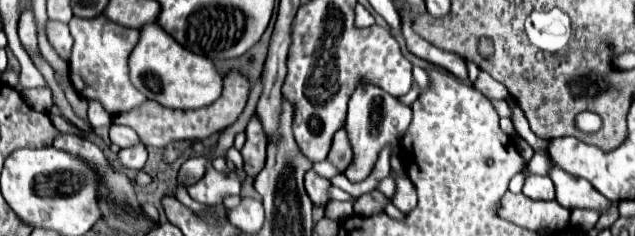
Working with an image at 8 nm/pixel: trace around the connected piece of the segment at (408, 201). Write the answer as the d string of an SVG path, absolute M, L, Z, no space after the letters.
M391 170L389 176L395 180L395 196L393 196L393 204L395 204L403 214L407 214L407 212L413 210L415 204L417 204L417 192L415 192L415 186L411 184L409 178L397 176L393 170Z

